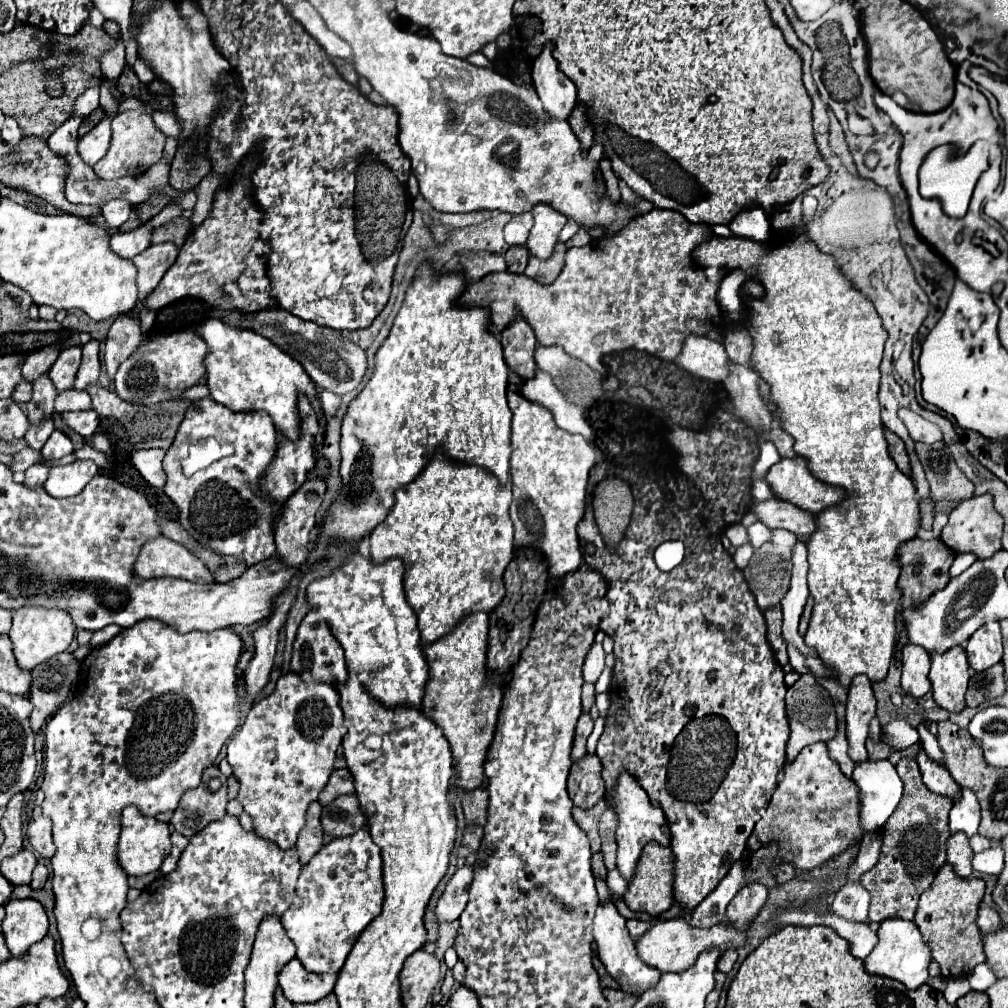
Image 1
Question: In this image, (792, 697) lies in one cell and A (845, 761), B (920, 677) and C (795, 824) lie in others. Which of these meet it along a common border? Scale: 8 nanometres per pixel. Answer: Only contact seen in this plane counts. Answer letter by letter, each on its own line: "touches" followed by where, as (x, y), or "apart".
A: touches (835, 730)
B: apart
C: touches (804, 747)

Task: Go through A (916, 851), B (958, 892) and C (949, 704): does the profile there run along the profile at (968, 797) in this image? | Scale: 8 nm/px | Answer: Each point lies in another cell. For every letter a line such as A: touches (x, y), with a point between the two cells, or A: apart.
A: touches (948, 818)
B: apart
C: apart

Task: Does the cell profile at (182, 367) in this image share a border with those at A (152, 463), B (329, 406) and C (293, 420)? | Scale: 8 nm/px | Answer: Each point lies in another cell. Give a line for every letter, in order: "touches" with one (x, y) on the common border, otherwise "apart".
A: apart
B: apart
C: touches (207, 350)

